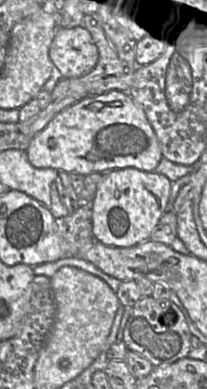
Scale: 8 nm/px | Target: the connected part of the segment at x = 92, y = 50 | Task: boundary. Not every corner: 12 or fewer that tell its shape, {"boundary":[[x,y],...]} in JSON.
{"boundary":[[60,25],[49,52],[60,77],[90,73],[98,48],[84,25]]}

